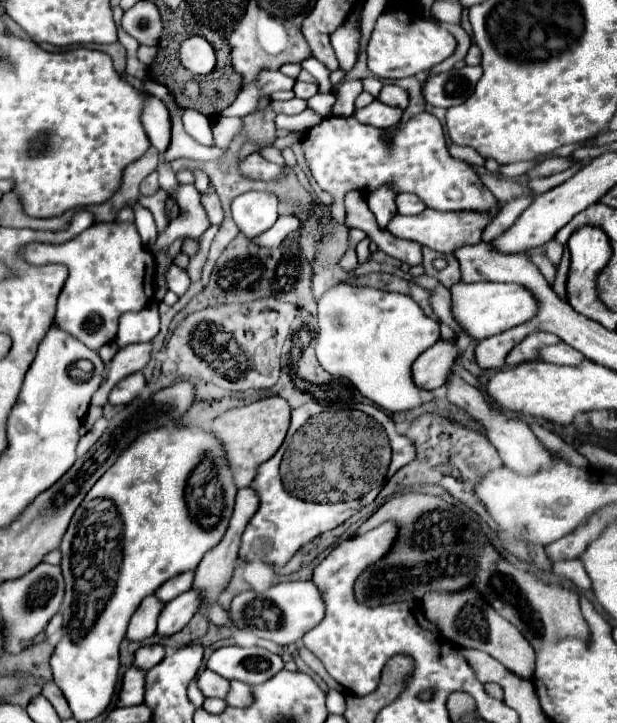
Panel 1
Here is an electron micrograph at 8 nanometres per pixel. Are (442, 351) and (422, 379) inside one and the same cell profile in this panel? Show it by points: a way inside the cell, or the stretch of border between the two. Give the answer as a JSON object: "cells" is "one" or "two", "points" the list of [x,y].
{"cells":"one","points":[[435,365]]}

